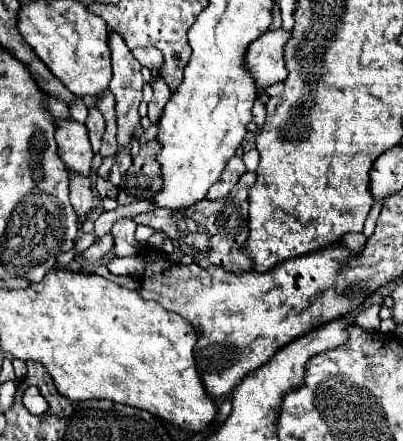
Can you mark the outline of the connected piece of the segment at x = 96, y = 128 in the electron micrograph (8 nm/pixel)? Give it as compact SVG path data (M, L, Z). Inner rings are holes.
M95 106L89 108L89 116L85 120L85 126L89 130L89 140L91 148L93 148L93 154L97 154L99 148L101 148L101 136L103 136L103 130L105 130L105 120L103 120L103 114Z

